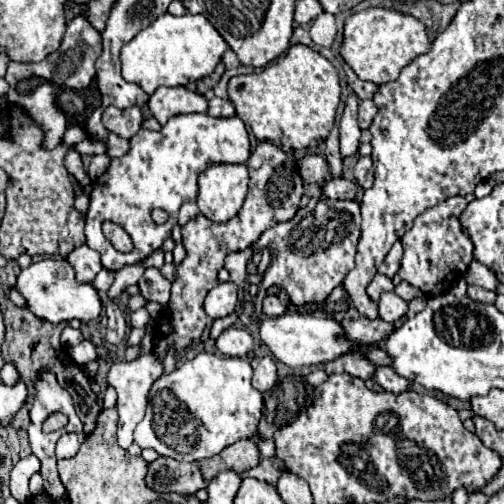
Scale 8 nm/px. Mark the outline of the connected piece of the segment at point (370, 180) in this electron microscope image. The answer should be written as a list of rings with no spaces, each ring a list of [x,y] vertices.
[[[360,156],[360,160],[354,166],[354,176],[356,176],[356,182],[364,190],[374,184],[374,172],[372,172],[372,158],[370,156]]]

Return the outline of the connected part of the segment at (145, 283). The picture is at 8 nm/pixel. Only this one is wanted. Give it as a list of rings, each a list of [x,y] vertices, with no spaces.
[[[146,268],[144,276],[138,282],[138,288],[146,300],[160,302],[162,306],[170,302],[170,282],[160,274],[158,268]]]

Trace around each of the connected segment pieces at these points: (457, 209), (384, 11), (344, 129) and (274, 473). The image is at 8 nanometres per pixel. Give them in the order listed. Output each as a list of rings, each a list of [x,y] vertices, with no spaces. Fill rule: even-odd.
[[[462,196],[448,198],[442,204],[436,204],[422,212],[416,220],[414,226],[402,236],[402,246],[404,246],[404,258],[400,266],[400,278],[414,284],[420,288],[426,296],[434,296],[444,292],[446,282],[448,288],[456,280],[456,276],[470,266],[474,260],[474,244],[472,240],[464,234],[460,226],[460,214],[466,208],[466,200]]]
[[[366,8],[346,18],[344,44],[340,48],[340,54],[352,66],[360,80],[382,86],[386,82],[394,82],[400,70],[416,56],[426,54],[430,46],[432,44],[428,38],[428,30],[418,18],[388,8]]]
[[[348,96],[344,114],[340,120],[340,152],[342,152],[342,156],[352,156],[360,144],[360,126],[356,120],[356,112],[358,112],[358,98]]]
[[[274,456],[274,458],[264,458],[256,468],[252,468],[250,472],[240,474],[240,476],[242,476],[242,478],[244,478],[244,476],[252,476],[252,478],[264,480],[264,482],[268,482],[268,484],[276,484],[278,478],[282,476],[282,472],[284,472],[284,462]]]

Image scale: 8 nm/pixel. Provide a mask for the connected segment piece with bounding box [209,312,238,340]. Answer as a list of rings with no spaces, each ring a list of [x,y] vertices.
[[[233,312],[232,314],[224,318],[214,320],[209,337],[211,339],[216,340],[221,334],[221,332],[229,328],[230,326],[232,326],[237,321],[237,319],[238,319],[238,316],[236,312]]]

